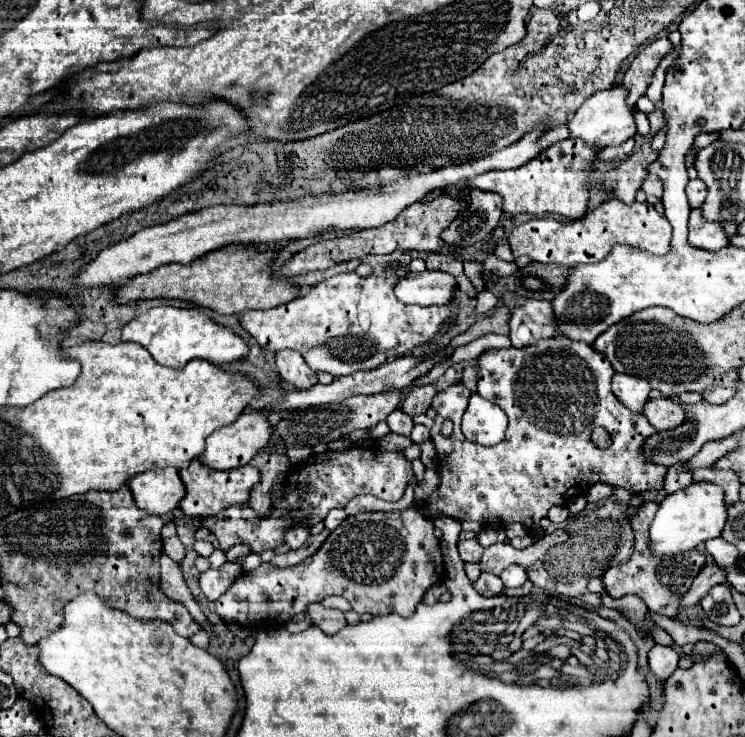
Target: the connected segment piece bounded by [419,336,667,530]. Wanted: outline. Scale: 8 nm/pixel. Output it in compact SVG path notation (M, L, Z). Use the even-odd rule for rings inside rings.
M545 338L545 340L539 340L531 346L525 346L525 348L507 348L507 350L489 350L485 354L479 356L479 370L477 370L477 394L485 400L491 400L495 402L497 406L501 406L509 418L509 426L507 426L507 432L505 432L505 438L495 444L495 446L481 446L481 444L475 444L475 442L469 442L463 432L461 432L461 418L463 418L463 412L467 410L467 404L469 404L469 398L471 398L471 390L465 388L463 382L455 382L451 384L449 388L441 390L435 398L433 398L433 408L437 410L437 416L435 416L435 424L431 428L431 440L435 444L435 450L437 450L437 472L441 476L441 484L439 484L439 490L433 492L433 496L429 496L429 500L425 502L425 508L419 508L421 512L441 512L441 514L447 514L459 522L465 522L465 520L473 520L473 522L479 522L483 526L507 526L507 524L523 524L525 528L531 528L531 530L537 530L539 528L539 520L547 516L547 510L551 506L565 506L573 496L579 496L579 494L587 494L587 490L593 486L593 484L599 484L599 482L605 482L613 488L625 488L629 492L635 492L635 494L641 494L645 490L661 490L663 488L663 480L665 480L665 474L667 474L667 468L665 466L659 466L655 462L649 462L645 456L643 456L643 444L649 436L657 434L657 430L649 424L649 420L645 416L637 416L635 412L629 412L629 408L625 408L611 392L611 376L615 374L615 370L611 368L609 360L605 360L605 356L597 350L593 350L589 344L583 344L583 342L577 342L577 340L569 340L569 338ZM445 420L451 420L455 424L455 430L453 430L453 436L451 438L443 438L441 436L441 424ZM597 426L603 426L605 430L609 430L611 434L611 448L607 450L601 450L597 448L593 442L591 442L591 430L597 428Z

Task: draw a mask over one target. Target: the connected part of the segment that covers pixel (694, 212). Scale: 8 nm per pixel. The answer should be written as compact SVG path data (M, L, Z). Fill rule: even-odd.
M691 208L689 214L689 244L703 250L719 250L729 244L721 224L709 222L701 216L701 208Z

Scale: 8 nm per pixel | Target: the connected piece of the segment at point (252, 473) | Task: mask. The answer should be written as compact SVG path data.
M193 460L189 468L179 470L179 474L181 474L181 480L187 488L187 494L181 500L179 508L191 518L215 516L215 514L219 514L221 510L225 510L233 504L245 504L249 500L249 492L253 488L253 484L259 482L259 470L253 468L253 466L241 466L241 468L235 468L235 470L221 472L221 470L207 468L205 464L201 464L197 460Z

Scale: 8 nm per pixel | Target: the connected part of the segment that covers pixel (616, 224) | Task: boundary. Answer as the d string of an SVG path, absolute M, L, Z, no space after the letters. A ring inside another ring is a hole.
M617 198L603 202L599 208L579 220L573 220L571 224L557 222L555 218L533 218L517 226L509 236L509 244L515 258L529 256L533 262L561 264L569 268L583 262L601 262L615 244L627 244L657 256L665 256L669 252L669 240L671 224L663 214L657 214L653 204L625 204Z

